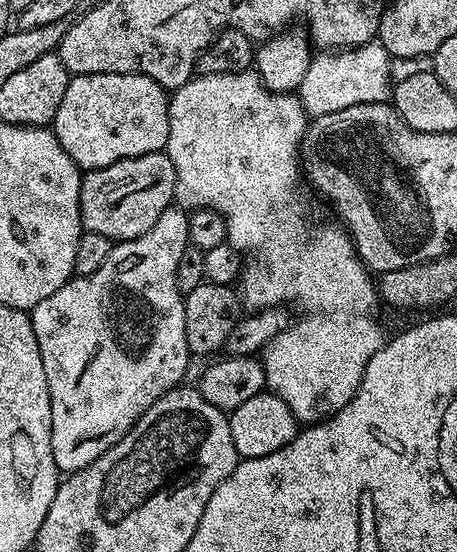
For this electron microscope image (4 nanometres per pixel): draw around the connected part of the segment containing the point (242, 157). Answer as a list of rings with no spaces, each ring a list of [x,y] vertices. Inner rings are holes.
[[[252,71],[223,73],[222,75],[202,73],[191,77],[185,85],[178,87],[169,96],[168,118],[170,119],[170,135],[168,136],[166,152],[170,163],[174,163],[174,171],[176,172],[175,204],[188,211],[212,209],[218,215],[222,215],[228,232],[227,244],[231,245],[242,258],[238,278],[238,292],[241,302],[252,311],[269,309],[275,305],[281,307],[297,305],[301,309],[300,318],[297,321],[295,318],[288,328],[281,331],[262,350],[265,386],[284,400],[286,407],[290,407],[290,411],[296,416],[297,422],[315,423],[328,420],[338,411],[342,411],[342,407],[346,407],[346,403],[350,403],[354,399],[354,395],[360,389],[362,375],[366,371],[366,363],[370,363],[370,359],[374,359],[374,355],[384,345],[386,334],[384,334],[384,329],[380,326],[379,321],[382,302],[377,282],[370,270],[364,266],[364,260],[356,253],[356,246],[353,245],[347,228],[335,220],[332,220],[333,222],[320,221],[319,211],[312,209],[313,194],[310,192],[309,186],[302,180],[302,162],[300,159],[300,142],[304,140],[304,132],[309,127],[310,118],[304,112],[299,96],[291,93],[272,93]]]

